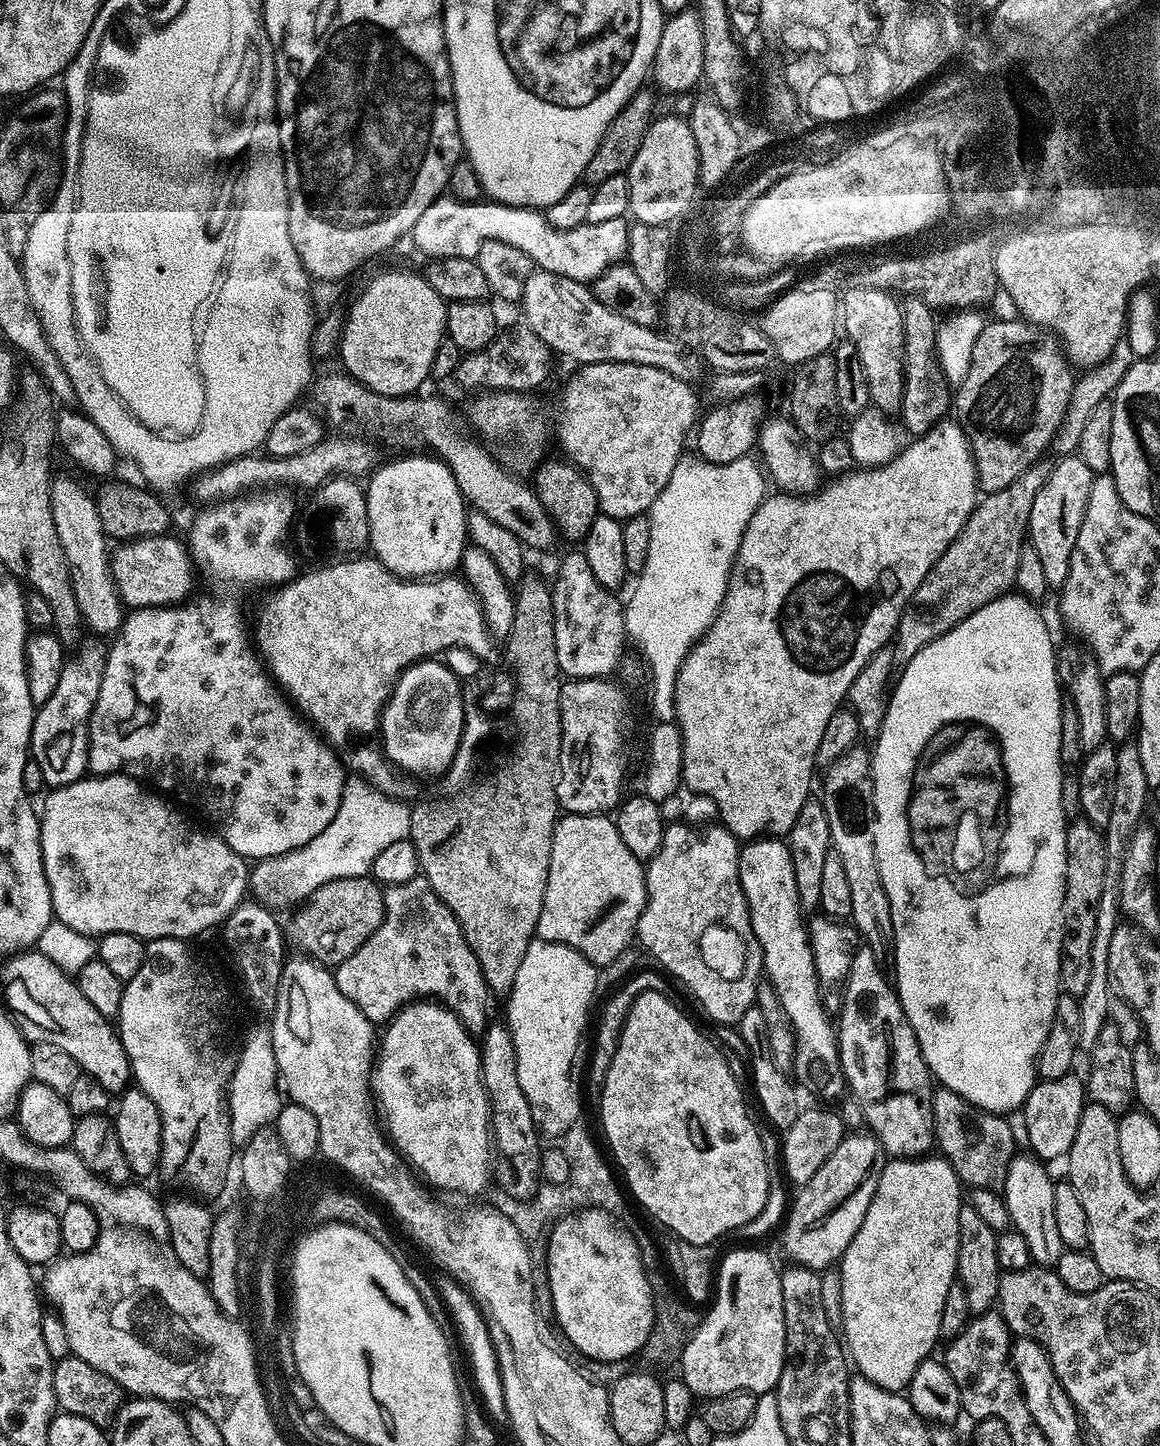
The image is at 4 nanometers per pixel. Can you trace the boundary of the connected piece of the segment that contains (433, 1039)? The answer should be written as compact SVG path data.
M440 1002L406 1004L387 1021L384 1030L370 1072L370 1091L382 1117L387 1139L396 1152L434 1187L444 1192L478 1195L488 1180L490 1184L490 1173L494 1168L494 1137L492 1108L488 1105L488 1091L480 1073L480 1050L473 1033Z

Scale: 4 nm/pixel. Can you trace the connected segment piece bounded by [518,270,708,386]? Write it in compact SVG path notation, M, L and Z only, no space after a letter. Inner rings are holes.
M534 270L526 280L524 295L518 301L524 307L525 325L538 335L544 345L560 357L566 356L579 365L618 361L652 365L679 381L696 386L707 373L707 365L692 351L686 354L672 336L662 336L653 327L639 326L622 318L616 311L598 302L581 281L562 278L558 274Z

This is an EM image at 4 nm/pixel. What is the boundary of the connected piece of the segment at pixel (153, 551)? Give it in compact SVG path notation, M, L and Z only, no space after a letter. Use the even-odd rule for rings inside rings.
M172 534L148 536L145 540L130 540L119 545L111 553L112 576L121 601L129 609L167 608L187 601L192 592L192 568L194 561L189 549L184 548Z

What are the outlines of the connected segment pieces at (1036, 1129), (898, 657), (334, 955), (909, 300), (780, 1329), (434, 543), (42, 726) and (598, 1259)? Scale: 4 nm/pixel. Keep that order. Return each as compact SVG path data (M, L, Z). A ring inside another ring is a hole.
M1076 1074L1057 1080L1040 1080L1024 1100L1022 1109L1026 1114L1026 1144L1031 1155L1041 1162L1067 1157L1070 1146L1074 1146L1074 1134L1078 1134L1078 1118L1086 1103L1086 1084Z
M1042 458L1002 490L987 493L976 505L966 526L927 572L918 590L905 605L891 643L892 662L902 668L918 650L949 632L1014 585L1018 558L1025 545L1034 498L1052 473L1053 463Z
M371 875L338 878L326 882L326 886L318 886L318 890L295 909L296 940L305 948L301 949L325 966L346 962L346 958L361 948L383 922L384 893L385 889Z
M905 295L899 301L904 335L904 396L898 415L904 419L913 437L923 436L950 412L950 392L944 373L940 371L936 354L937 313L916 295Z
M736 1248L725 1254L724 1261L719 1261L714 1279L714 1295L710 1300L712 1309L703 1313L696 1333L690 1338L678 1361L679 1375L686 1386L690 1386L693 1397L707 1398L735 1392L768 1394L775 1389L782 1374L786 1350L780 1274L781 1269L776 1268L775 1262L760 1248Z
M428 454L405 456L408 456L405 460L392 460L389 464L382 465L380 469L377 467L371 473L372 481L366 484L370 552L398 577L436 578L441 574L451 573L459 565L464 553L468 535L466 501L458 490L455 474L448 469L443 460Z
M88 647L79 649L80 657L77 660L65 659L64 668L58 678L58 686L54 686L54 694L50 694L50 698L46 698L46 702L35 709L32 717L30 756L38 762L38 766L42 766L42 778L49 789L64 788L67 784L83 780L89 771L88 724L92 720L92 711L98 702L98 690L102 686L102 674L108 661L108 648Z
M587 1208L579 1218L561 1224L552 1242L549 1284L556 1322L565 1332L571 1347L588 1356L589 1361L613 1362L624 1360L627 1356L635 1357L652 1329L654 1301L648 1285L645 1257L640 1255L637 1237L623 1232L612 1219L614 1216L611 1212Z

